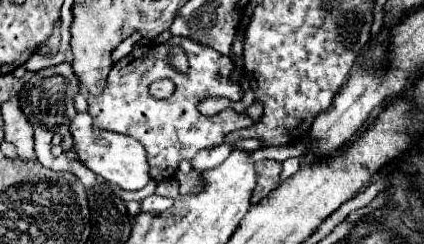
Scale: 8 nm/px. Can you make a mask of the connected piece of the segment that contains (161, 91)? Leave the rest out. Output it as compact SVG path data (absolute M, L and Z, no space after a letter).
M170 79L154 82L149 87L150 94L158 100L167 99L174 92L175 85Z

